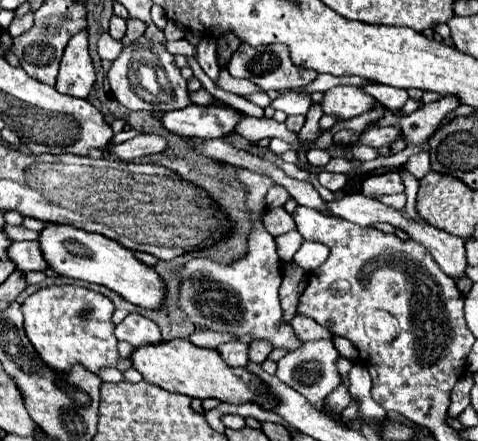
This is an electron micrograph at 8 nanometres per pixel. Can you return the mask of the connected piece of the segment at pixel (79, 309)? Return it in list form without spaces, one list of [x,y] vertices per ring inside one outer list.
[[[52,285],[52,287],[44,287],[44,289],[32,293],[30,297],[26,297],[26,301],[22,303],[22,313],[24,313],[26,337],[34,345],[40,359],[50,369],[54,369],[58,373],[70,373],[70,369],[74,365],[84,365],[88,371],[98,373],[104,367],[118,365],[118,361],[120,361],[118,339],[114,337],[114,323],[112,323],[114,303],[108,297],[104,297],[92,289],[80,287],[80,285]]]

